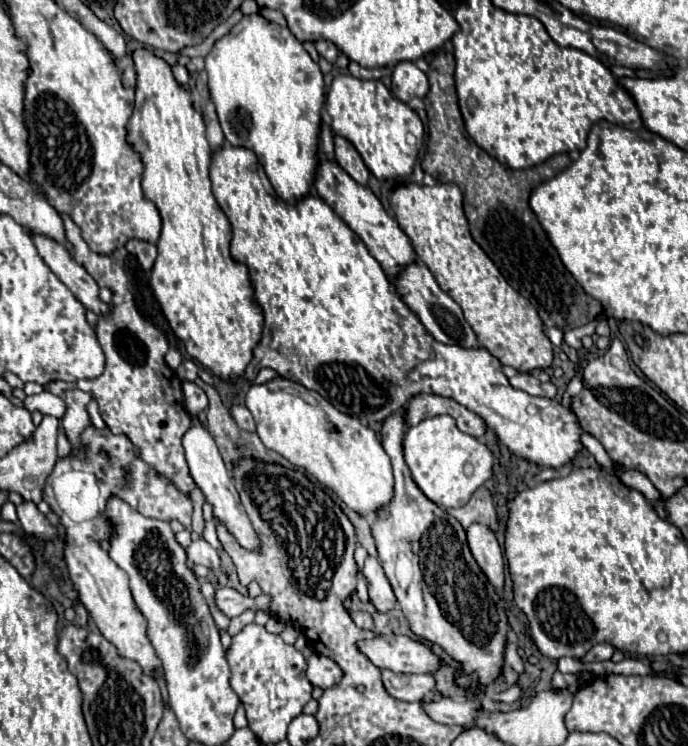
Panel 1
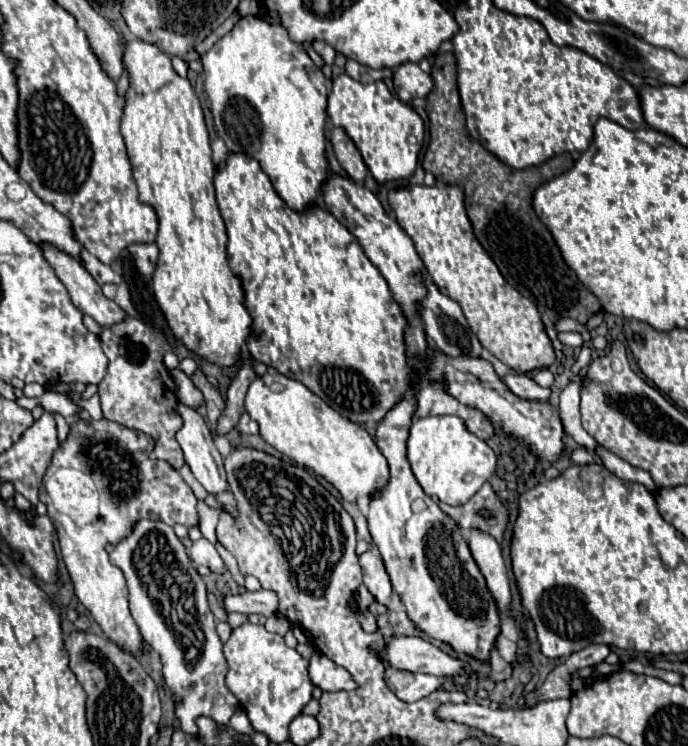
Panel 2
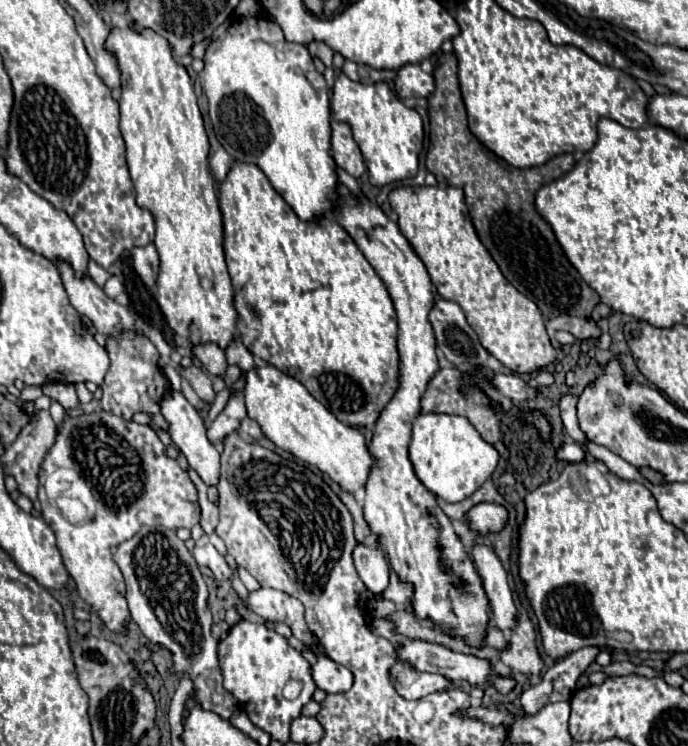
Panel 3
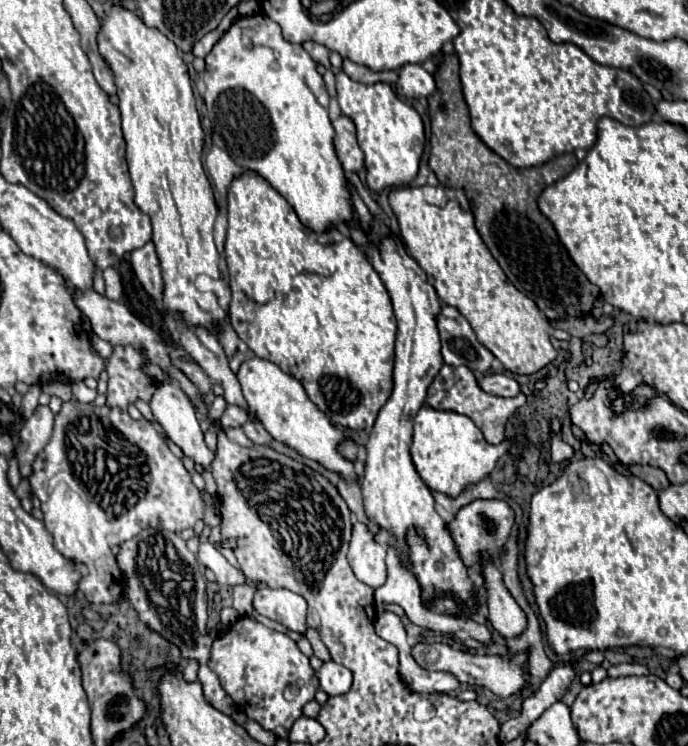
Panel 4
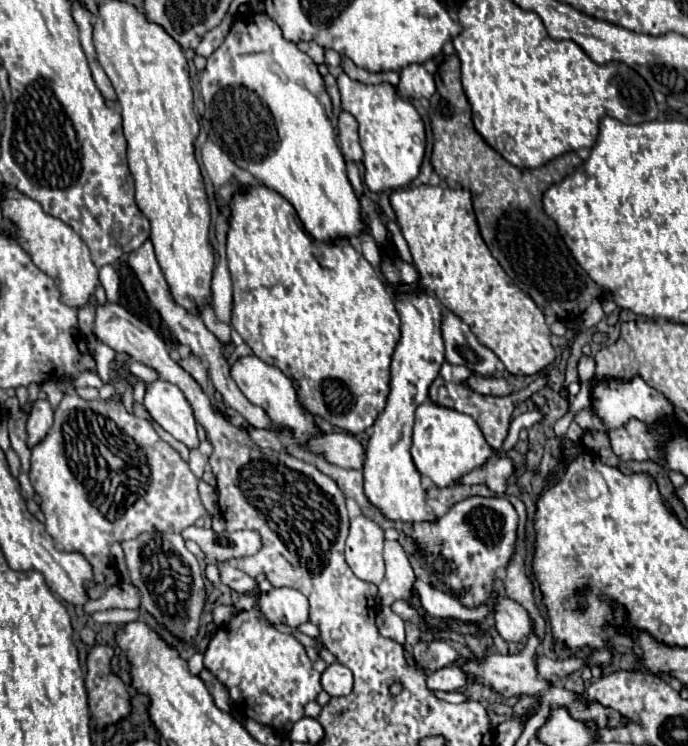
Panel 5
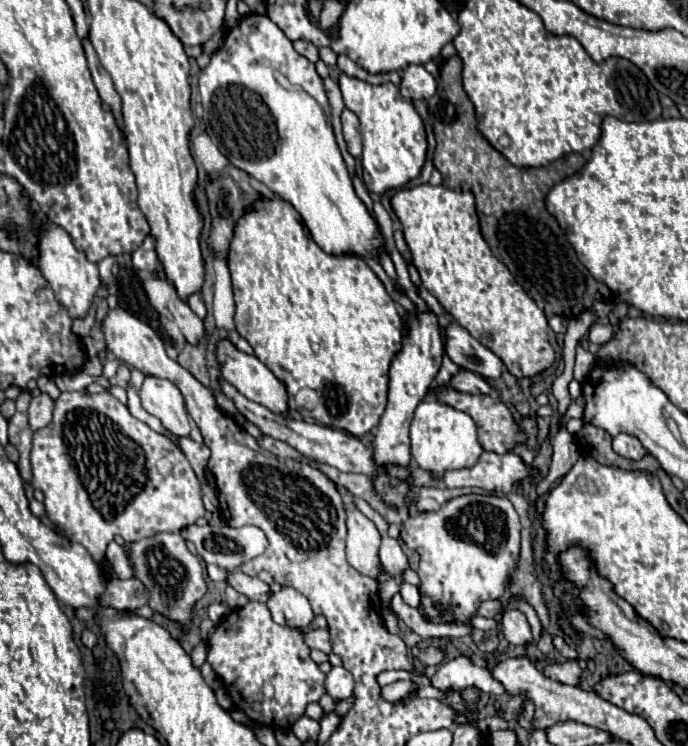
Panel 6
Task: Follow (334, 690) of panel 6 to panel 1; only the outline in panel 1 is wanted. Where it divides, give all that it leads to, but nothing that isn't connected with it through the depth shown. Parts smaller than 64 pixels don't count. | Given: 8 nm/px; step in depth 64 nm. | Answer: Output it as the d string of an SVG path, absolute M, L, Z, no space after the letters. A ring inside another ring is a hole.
M312 654L310 660L308 660L308 672L306 672L306 676L308 676L308 680L314 686L320 686L322 690L326 690L326 688L336 686L342 680L344 672L330 658L320 656L320 654Z

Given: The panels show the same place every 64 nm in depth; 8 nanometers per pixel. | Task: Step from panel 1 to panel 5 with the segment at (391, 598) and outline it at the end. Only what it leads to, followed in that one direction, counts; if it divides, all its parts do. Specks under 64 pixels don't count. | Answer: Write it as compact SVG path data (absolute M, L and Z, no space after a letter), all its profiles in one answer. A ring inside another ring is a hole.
M356 516L350 520L350 534L346 540L346 562L356 576L372 584L384 580L384 560L382 560L384 530L366 516Z

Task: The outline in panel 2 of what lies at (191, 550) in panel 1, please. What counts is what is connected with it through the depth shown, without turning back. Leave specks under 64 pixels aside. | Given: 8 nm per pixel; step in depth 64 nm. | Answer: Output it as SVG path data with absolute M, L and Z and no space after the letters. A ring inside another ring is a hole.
M200 538L198 542L192 544L190 558L192 558L194 564L208 566L214 574L224 574L226 572L226 566L224 566L224 562L222 562L216 546L212 542L208 542L206 538Z

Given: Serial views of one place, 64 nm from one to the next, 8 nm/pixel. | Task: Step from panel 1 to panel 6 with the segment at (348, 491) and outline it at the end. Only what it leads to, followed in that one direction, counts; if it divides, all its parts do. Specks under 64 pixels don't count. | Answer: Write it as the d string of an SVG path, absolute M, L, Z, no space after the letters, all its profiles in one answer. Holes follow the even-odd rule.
M218 340L216 344L216 362L220 366L220 376L230 382L240 394L244 394L248 400L264 404L268 410L286 416L288 410L288 394L286 388L280 380L276 380L276 376L256 358L256 356L248 356L244 352L240 352L230 340Z

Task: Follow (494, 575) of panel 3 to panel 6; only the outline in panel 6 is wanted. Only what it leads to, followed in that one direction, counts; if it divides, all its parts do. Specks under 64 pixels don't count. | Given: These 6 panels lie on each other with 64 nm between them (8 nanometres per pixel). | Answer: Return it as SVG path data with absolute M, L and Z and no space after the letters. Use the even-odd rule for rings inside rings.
M506 610L500 624L502 624L502 632L510 644L526 646L532 642L530 624L520 610Z

